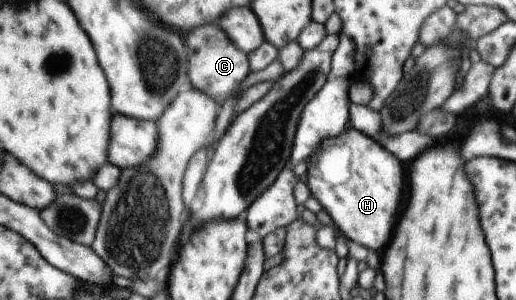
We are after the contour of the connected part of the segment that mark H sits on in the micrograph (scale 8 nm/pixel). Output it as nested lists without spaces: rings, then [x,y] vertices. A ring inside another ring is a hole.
[[[347,126],[336,137],[321,139],[317,148],[310,154],[306,161],[306,186],[310,194],[317,199],[322,209],[330,216],[334,228],[349,241],[374,250],[376,253],[387,244],[391,236],[391,228],[397,218],[399,202],[401,202],[401,166],[377,141],[364,135],[353,127]]]

